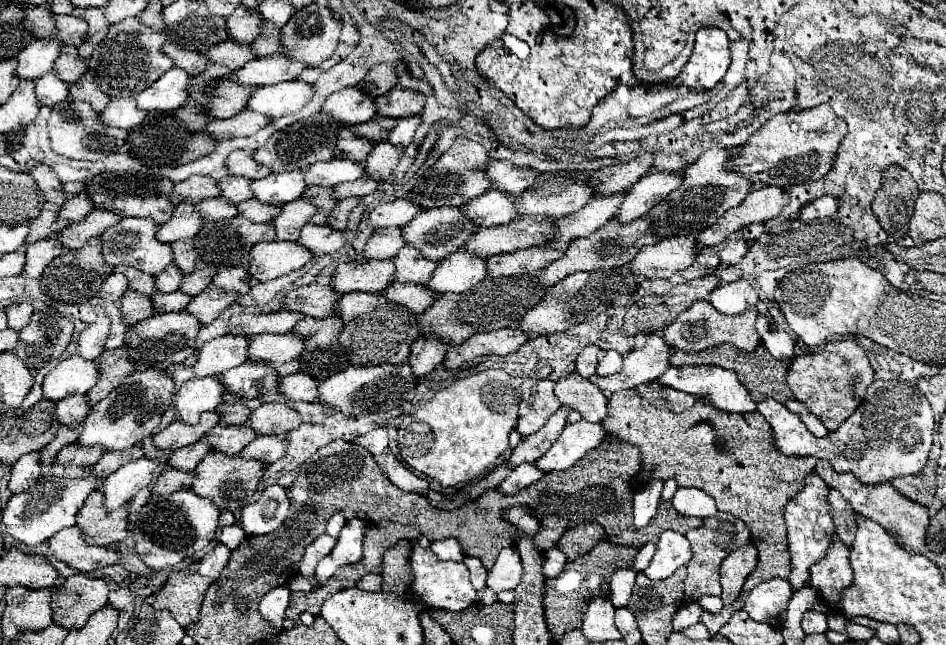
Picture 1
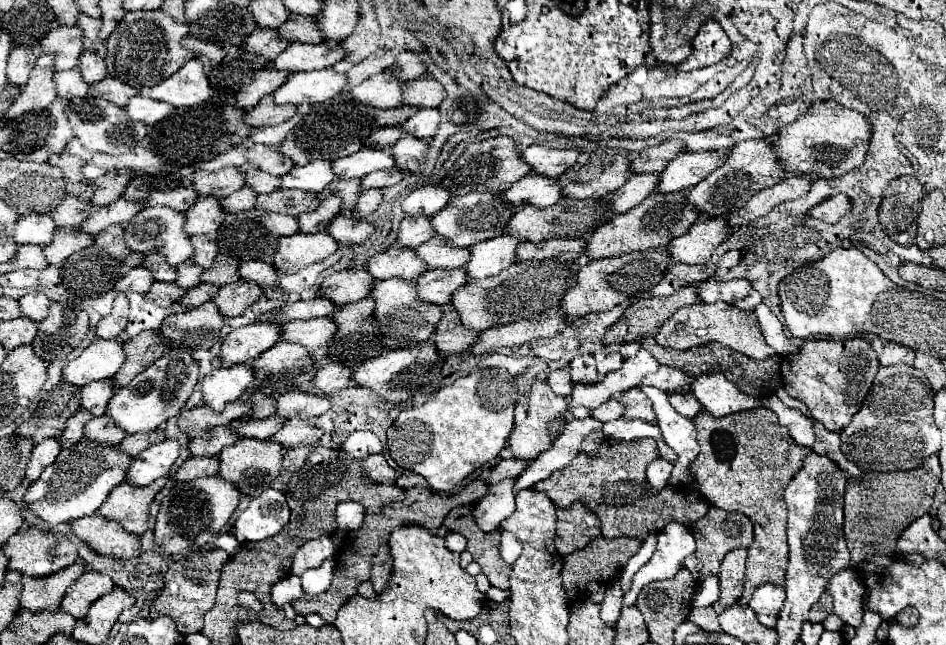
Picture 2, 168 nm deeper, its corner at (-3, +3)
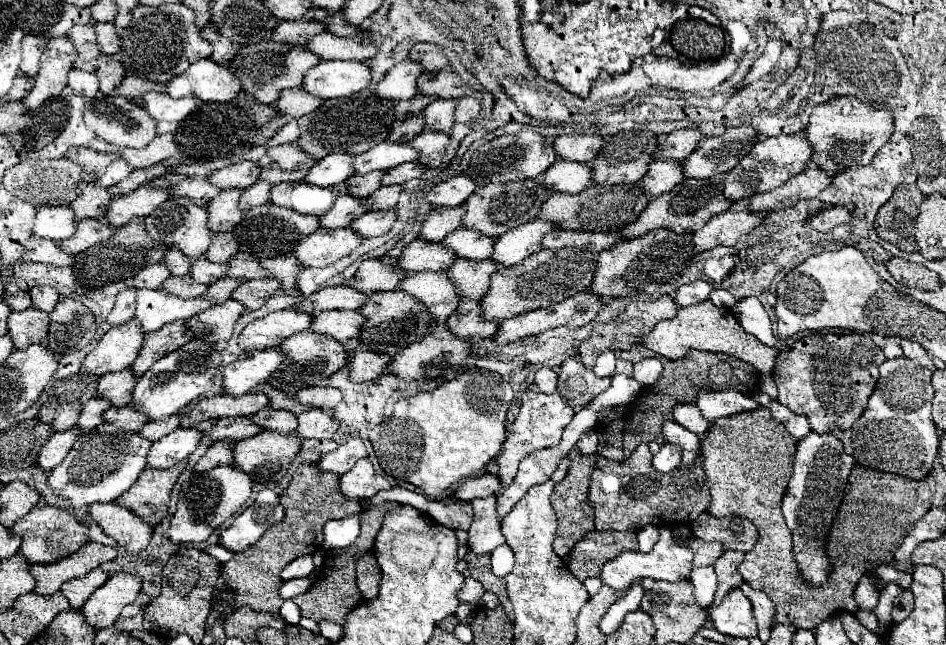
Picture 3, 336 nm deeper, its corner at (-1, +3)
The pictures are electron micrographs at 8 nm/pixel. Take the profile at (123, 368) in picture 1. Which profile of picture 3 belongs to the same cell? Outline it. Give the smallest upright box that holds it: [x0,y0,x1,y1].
[132,320,194,376]

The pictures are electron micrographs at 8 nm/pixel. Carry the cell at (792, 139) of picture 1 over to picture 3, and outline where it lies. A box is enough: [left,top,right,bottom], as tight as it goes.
[806,96,894,176]

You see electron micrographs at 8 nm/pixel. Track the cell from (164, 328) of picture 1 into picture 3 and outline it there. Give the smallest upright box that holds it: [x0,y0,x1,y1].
[188,300,246,342]

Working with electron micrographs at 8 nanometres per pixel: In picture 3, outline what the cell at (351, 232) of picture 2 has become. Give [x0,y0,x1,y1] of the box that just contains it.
[352,210,398,238]

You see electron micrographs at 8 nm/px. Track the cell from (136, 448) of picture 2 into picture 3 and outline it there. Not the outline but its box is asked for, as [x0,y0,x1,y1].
[140,414,180,440]

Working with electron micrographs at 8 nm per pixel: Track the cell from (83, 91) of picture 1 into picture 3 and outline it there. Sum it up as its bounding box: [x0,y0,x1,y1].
[116,76,166,104]

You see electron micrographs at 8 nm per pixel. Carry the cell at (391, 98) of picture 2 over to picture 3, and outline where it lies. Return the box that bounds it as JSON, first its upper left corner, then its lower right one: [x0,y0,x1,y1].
[378,60,424,100]

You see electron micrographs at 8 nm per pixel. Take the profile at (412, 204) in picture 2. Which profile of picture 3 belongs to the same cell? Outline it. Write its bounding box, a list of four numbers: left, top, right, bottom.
[426,176,478,206]

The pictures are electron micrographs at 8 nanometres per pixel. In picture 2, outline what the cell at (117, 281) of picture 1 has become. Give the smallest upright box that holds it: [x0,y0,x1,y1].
[114,266,154,294]

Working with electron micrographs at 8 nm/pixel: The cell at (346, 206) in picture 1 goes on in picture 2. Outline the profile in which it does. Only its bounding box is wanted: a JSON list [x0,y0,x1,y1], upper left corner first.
[352,190,382,220]

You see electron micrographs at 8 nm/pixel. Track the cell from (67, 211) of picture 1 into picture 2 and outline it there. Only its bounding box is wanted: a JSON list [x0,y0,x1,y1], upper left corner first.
[90,170,134,208]

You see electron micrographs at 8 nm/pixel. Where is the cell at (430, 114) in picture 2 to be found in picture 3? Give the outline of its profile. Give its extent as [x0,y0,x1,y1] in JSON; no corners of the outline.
[424,98,456,132]

